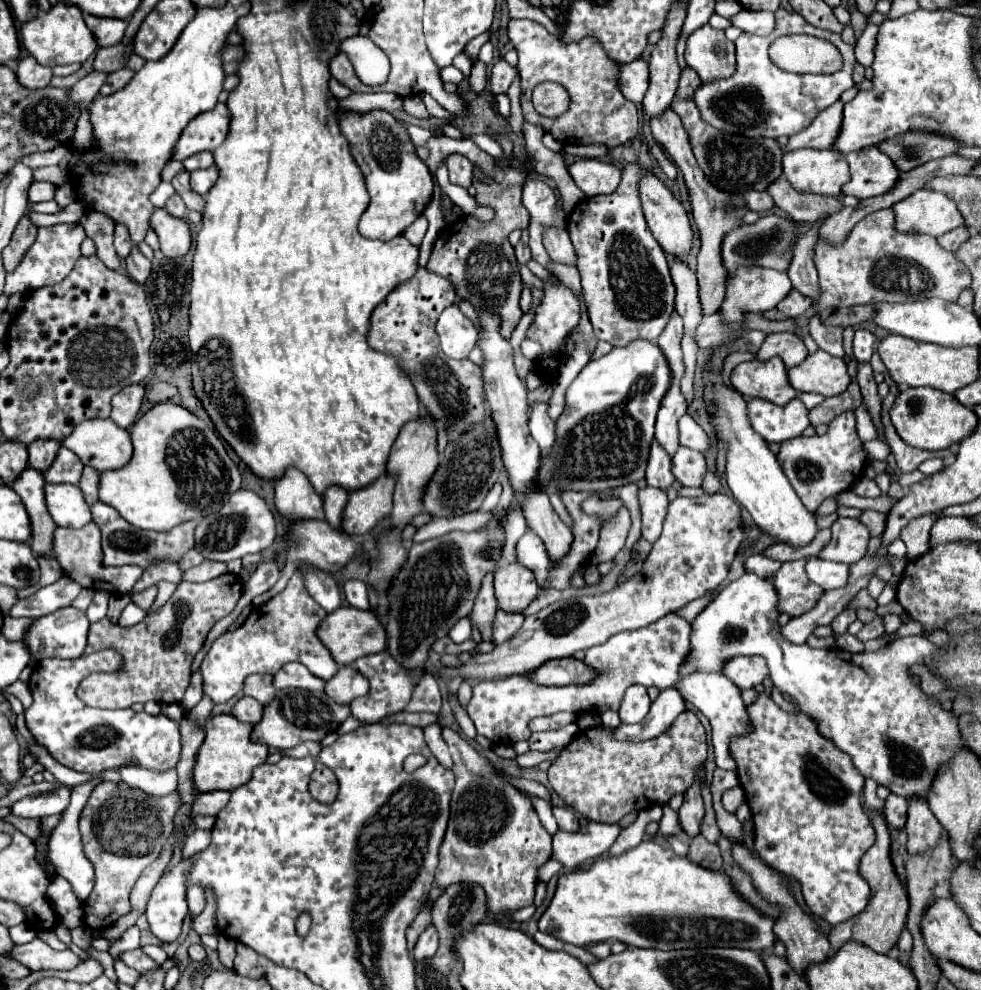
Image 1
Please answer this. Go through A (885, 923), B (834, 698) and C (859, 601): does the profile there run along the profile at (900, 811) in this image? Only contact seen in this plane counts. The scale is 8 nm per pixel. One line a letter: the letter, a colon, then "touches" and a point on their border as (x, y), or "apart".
A: touches (885, 820)
B: touches (899, 796)
C: apart

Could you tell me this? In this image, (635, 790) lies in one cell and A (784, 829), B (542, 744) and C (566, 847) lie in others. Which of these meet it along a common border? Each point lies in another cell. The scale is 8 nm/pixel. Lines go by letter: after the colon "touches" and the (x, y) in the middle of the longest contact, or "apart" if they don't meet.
A: apart
B: touches (571, 740)
C: touches (603, 822)

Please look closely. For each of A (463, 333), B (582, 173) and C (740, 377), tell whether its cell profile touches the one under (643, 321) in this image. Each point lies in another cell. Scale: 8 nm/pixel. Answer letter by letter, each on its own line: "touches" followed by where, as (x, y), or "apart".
A: apart
B: touches (610, 192)
C: apart

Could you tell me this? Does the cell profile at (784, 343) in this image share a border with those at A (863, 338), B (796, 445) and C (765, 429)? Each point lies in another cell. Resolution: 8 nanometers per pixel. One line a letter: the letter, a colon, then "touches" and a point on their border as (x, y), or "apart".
A: apart
B: apart
C: apart

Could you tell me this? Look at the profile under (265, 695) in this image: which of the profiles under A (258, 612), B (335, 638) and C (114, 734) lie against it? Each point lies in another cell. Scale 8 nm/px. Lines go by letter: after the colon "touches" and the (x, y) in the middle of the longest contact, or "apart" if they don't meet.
A: touches (252, 674)
B: apart
C: apart

